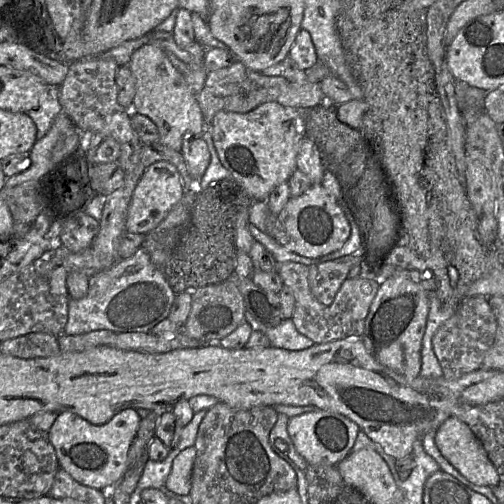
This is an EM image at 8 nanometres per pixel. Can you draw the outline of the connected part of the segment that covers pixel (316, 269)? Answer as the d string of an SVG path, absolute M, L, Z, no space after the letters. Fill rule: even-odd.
M361 252L308 267L308 282L312 295L322 304L330 305L354 265L362 263Z

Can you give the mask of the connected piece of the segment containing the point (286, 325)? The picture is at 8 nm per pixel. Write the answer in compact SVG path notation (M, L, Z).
M246 310L245 322L252 327L253 331L263 332L269 338L271 346L275 348L299 351L315 344L310 338L298 332L291 319L283 320L276 327L267 327L254 319Z

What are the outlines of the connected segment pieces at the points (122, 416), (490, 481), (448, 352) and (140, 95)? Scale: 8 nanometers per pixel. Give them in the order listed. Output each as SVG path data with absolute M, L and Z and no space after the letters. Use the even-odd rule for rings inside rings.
M127 408L102 425L94 425L78 414L64 410L58 413L49 439L55 448L59 466L82 485L103 490L115 486L129 468L128 451L136 437L141 417L134 408Z
M450 416L435 430L435 443L441 454L469 481L493 487L498 485L499 476L479 439L470 427L460 419Z
M473 296L460 301L455 313L436 331L432 339L434 353L447 380L457 379L481 368L487 351L494 343L497 320L488 297Z
M151 42L146 43L133 52L128 66L136 86L132 110L149 117L155 123L161 144L181 152L185 133L202 137L204 117L197 95L190 89L184 75L170 62L164 50Z

